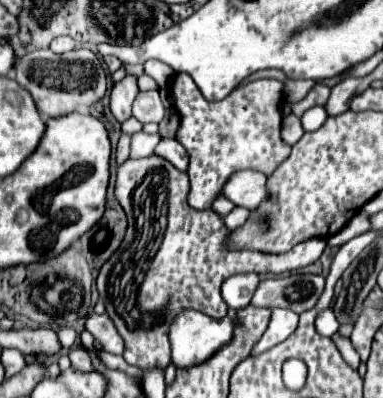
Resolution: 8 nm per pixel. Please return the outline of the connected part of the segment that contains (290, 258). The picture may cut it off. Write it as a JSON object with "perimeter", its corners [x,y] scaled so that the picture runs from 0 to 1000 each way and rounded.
{"perimeter":[[[384,392],[368,402],[332,402],[305,427],[300,452],[300,497],[332,538],[332,583],[326,598],[253,693],[253,729],[264,754],[274,759],[279,794],[295,804],[311,844],[326,859],[321,899],[358,925],[436,925],[446,910],[446,869],[441,869],[441,819],[452,794],[478,779],[520,779],[551,799],[582,799],[593,789],[593,769],[577,749],[577,714],[616,688],[666,683],[666,688],[739,688],[739,678],[781,678],[833,653],[849,628],[843,598],[812,598],[802,608],[775,613],[765,628],[744,638],[681,638],[655,628],[603,631],[587,623],[598,598],[598,578],[587,573],[572,538],[556,528],[504,528],[488,513],[493,447],[483,432],[446,417],[436,402],[415,392]]]}

